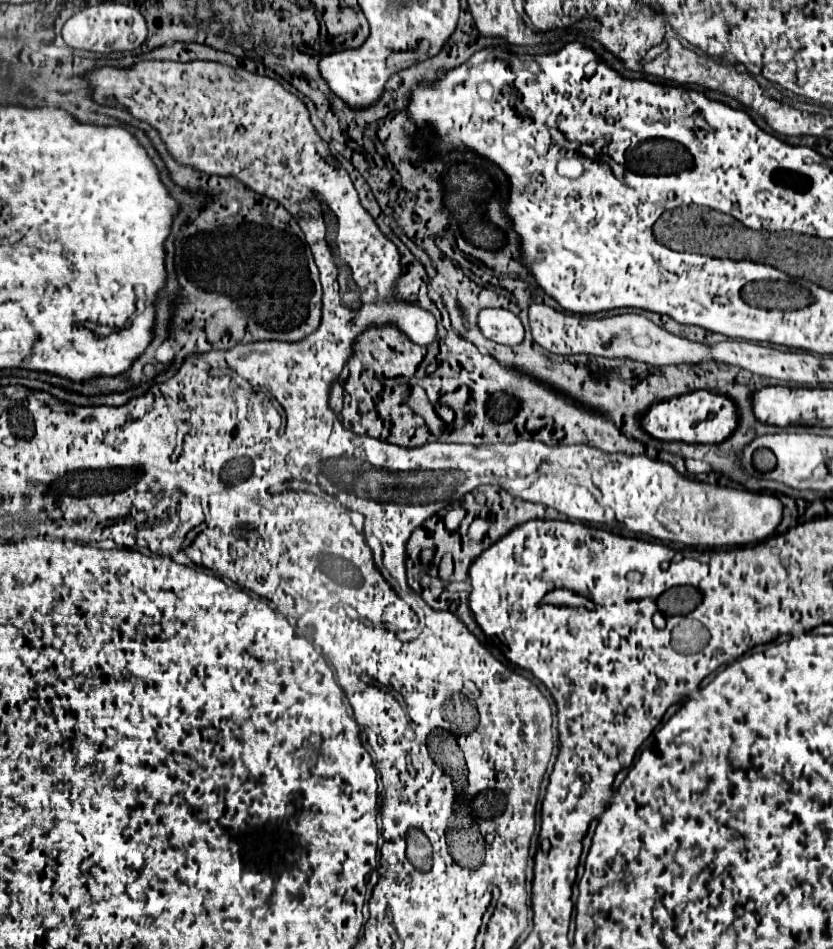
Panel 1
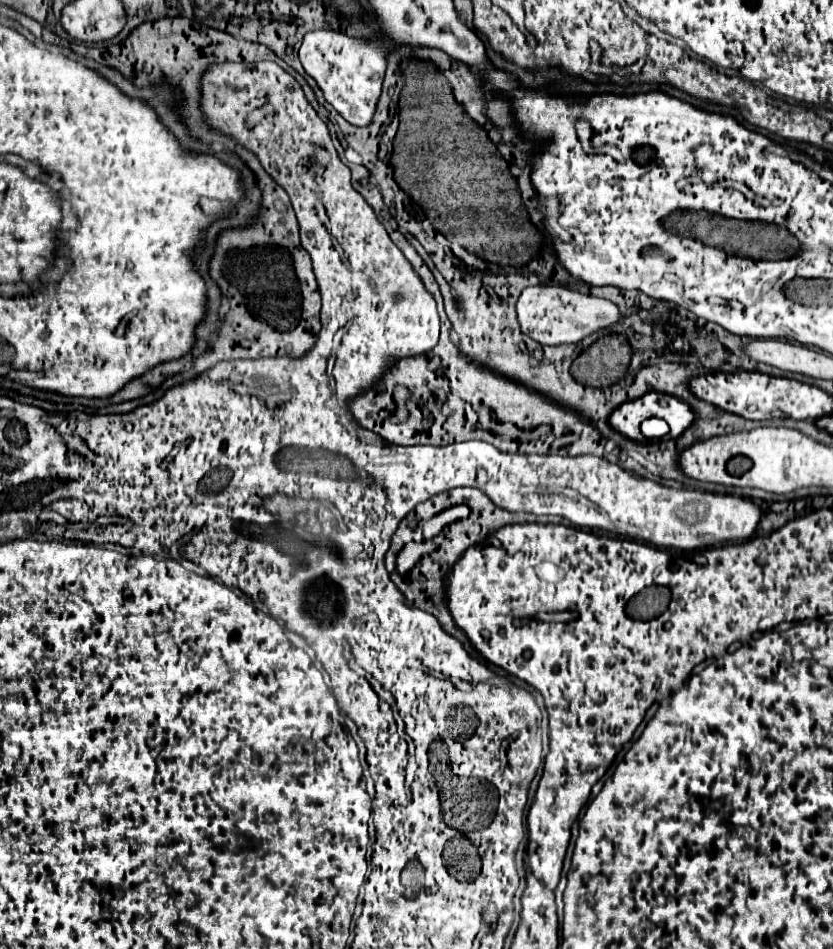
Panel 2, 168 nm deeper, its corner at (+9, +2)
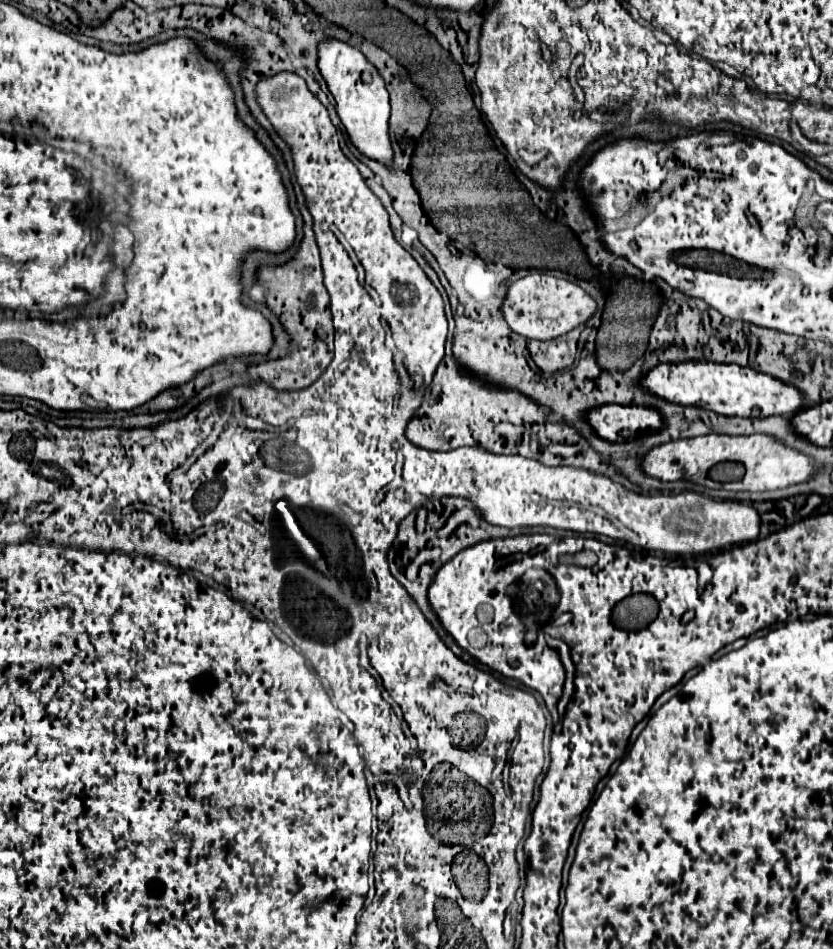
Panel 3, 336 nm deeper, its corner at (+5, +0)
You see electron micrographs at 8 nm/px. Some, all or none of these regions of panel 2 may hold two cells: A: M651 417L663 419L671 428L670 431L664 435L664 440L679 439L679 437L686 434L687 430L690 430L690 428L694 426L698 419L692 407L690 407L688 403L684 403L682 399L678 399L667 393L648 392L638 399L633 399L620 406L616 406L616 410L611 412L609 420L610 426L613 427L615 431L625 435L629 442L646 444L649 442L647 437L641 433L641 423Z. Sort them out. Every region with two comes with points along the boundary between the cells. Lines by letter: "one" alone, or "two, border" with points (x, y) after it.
A: one

